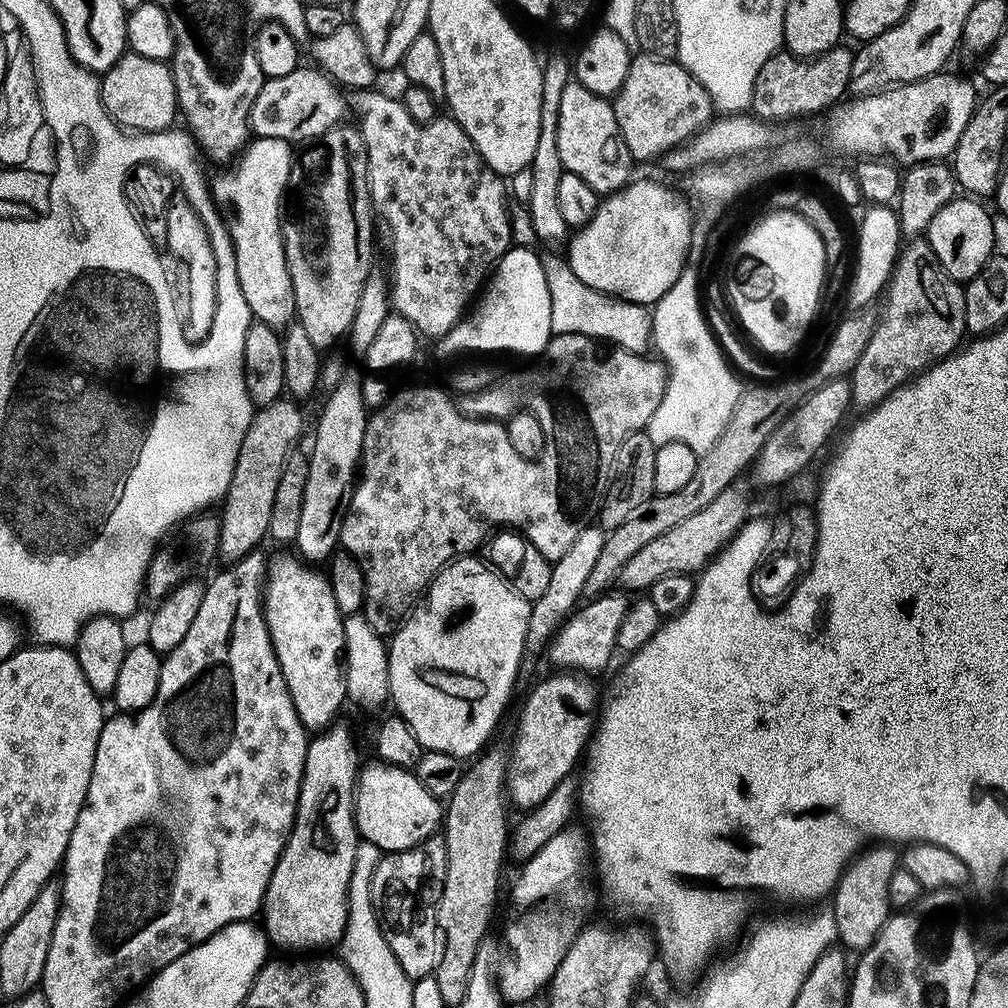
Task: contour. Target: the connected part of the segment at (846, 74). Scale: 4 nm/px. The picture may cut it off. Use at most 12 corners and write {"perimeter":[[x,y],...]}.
{"perimeter":[[853,49],[778,50],[758,70],[765,122],[827,113],[849,91]]}

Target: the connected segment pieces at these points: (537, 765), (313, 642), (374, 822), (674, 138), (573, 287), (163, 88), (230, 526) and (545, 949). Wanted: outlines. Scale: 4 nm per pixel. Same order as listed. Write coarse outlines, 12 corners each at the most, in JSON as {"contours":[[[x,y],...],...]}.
{"contours":[[[587,675],[532,688],[504,779],[537,808],[581,763],[598,719]],[[267,561],[264,622],[294,710],[346,704],[342,614],[323,571]],[[365,763],[356,831],[381,853],[417,848],[442,804],[415,771]],[[636,54],[612,100],[633,161],[659,161],[713,119],[675,59]],[[544,261],[553,335],[610,341],[645,355],[652,312]],[[125,50],[100,77],[110,118],[164,134],[178,120],[163,60]],[[297,401],[259,409],[219,511],[223,563],[268,536],[304,428]],[[569,826],[519,865],[501,1001],[551,981],[592,904]]]}

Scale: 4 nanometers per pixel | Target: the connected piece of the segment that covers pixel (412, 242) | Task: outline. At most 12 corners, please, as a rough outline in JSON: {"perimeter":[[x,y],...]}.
{"perimeter":[[357,91],[390,308],[464,319],[510,192],[451,115]]}

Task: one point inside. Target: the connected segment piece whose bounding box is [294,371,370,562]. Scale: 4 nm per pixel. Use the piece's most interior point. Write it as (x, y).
(339, 443)

